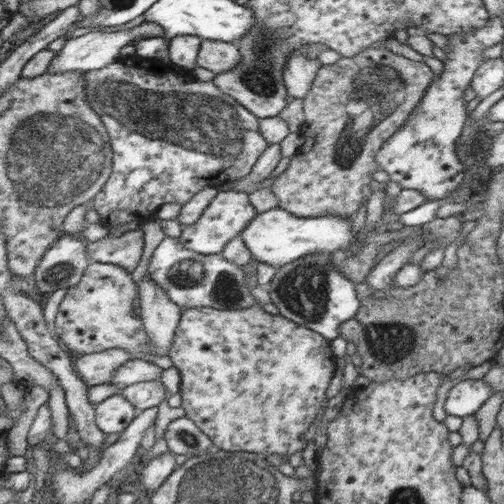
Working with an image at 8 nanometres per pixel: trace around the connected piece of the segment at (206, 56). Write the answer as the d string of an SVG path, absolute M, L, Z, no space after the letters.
M201 39L197 56L198 66L218 74L226 72L240 63L240 50L237 45L220 40Z

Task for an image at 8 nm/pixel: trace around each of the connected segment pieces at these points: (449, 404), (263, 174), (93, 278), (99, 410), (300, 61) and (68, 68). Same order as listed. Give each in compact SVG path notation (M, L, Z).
M483 379L460 381L448 392L444 410L450 416L470 416L475 414L494 392L494 388L490 389Z
M280 143L268 145L268 148L257 159L251 172L236 182L231 190L250 194L255 185L262 183L269 175L273 175L282 159Z
M91 262L78 283L67 289L59 305L53 328L60 336L60 343L79 356L110 348L124 349L130 354L144 352L156 355L148 342L142 318L133 312L133 302L137 297L138 290L132 274L116 264Z
M119 394L95 405L95 422L106 436L121 433L137 414L136 408Z
M294 50L288 56L288 62L282 72L287 94L292 98L303 99L310 92L320 66L323 64L315 56Z
M144 21L130 30L117 32L92 31L76 38L68 38L64 47L59 51L58 57L54 57L50 66L46 69L46 73L62 74L62 72L72 72L72 70L87 72L92 69L99 69L121 58L120 49L128 45L129 42L135 43L138 38L145 39L162 36L164 36L164 28L160 24Z

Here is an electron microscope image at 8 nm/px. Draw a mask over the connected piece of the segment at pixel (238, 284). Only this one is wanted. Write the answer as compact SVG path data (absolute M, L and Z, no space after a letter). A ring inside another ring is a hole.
M165 238L154 250L148 270L152 282L160 288L182 310L194 307L212 307L218 310L240 310L258 304L250 294L246 275L240 267L227 262L220 253L216 255L200 255L183 248L178 238Z

